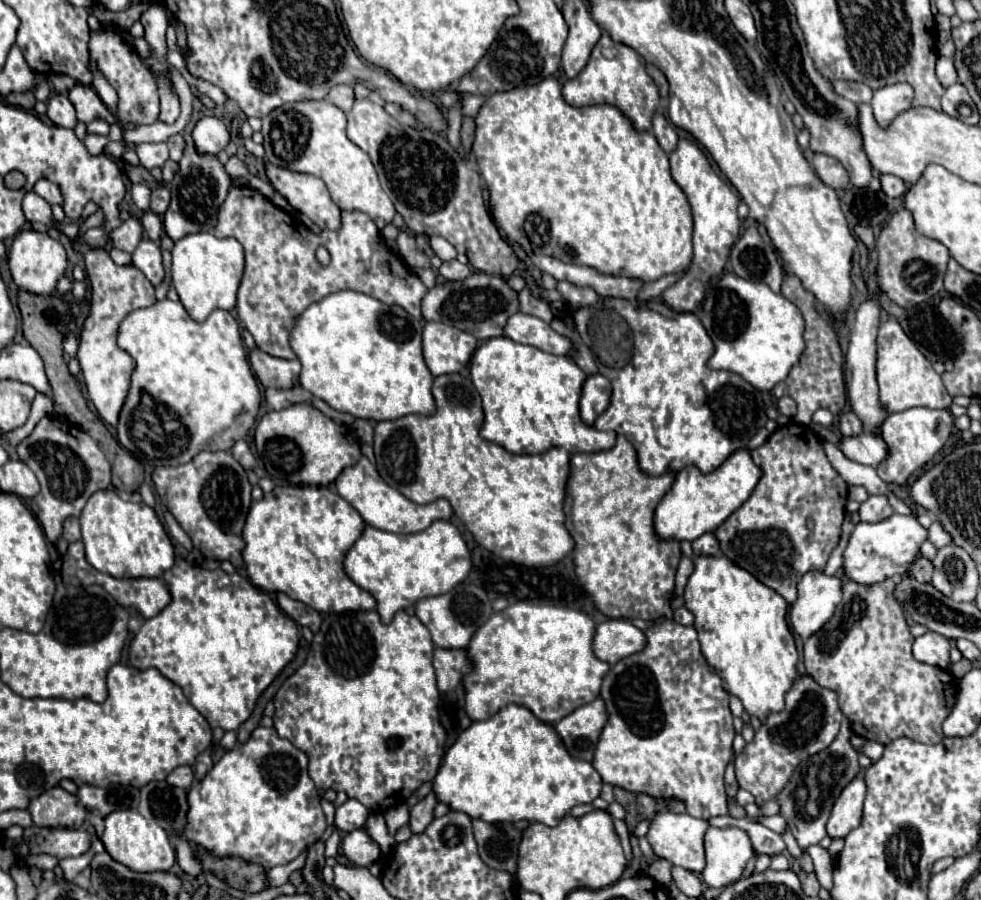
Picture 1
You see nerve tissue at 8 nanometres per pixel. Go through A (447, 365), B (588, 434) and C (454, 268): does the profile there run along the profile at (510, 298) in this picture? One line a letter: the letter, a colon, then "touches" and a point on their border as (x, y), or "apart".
A: touches (455, 327)
B: touches (491, 338)
C: touches (460, 279)

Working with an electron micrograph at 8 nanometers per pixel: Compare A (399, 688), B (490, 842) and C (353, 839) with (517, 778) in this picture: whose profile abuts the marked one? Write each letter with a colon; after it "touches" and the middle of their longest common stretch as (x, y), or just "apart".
A: touches (440, 765)
B: touches (502, 821)
C: apart

